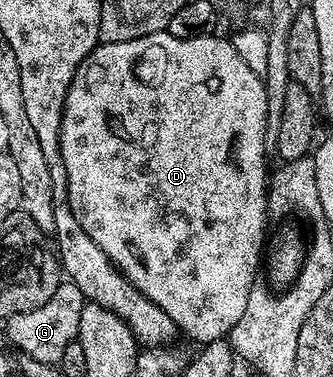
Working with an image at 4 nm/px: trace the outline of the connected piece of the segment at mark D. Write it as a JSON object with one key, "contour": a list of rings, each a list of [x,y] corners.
{"contour":[[[159,31],[134,41],[100,43],[82,61],[68,86],[62,129],[60,130],[60,152],[62,165],[66,165],[68,182],[67,206],[78,217],[78,225],[98,244],[98,249],[110,257],[115,267],[131,281],[139,291],[158,309],[162,309],[174,321],[181,336],[189,335],[196,345],[212,343],[215,339],[231,336],[234,325],[238,325],[246,300],[254,285],[252,266],[260,253],[260,238],[264,235],[264,219],[268,209],[268,180],[270,166],[264,160],[264,142],[269,142],[268,98],[261,76],[254,73],[238,57],[231,38],[219,39],[219,34],[199,35],[183,39],[174,37],[168,31]]]}

